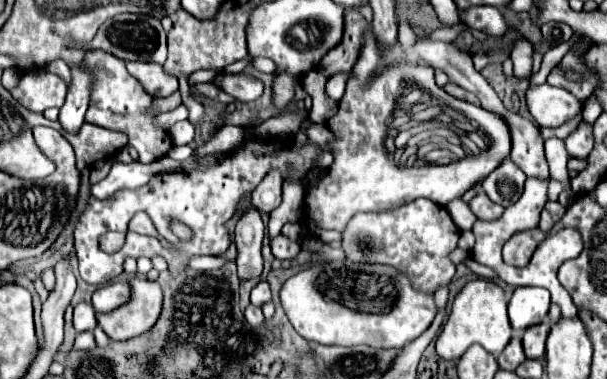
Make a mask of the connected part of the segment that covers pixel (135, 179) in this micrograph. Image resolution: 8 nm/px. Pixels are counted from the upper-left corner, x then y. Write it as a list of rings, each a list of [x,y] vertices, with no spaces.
[[[169,157],[157,159],[153,163],[115,161],[109,175],[103,181],[99,181],[97,185],[93,185],[91,193],[97,199],[105,199],[107,195],[115,195],[115,191],[119,191],[119,189],[135,189],[135,187],[145,185],[147,179],[151,179],[151,175],[165,173],[165,171],[177,171],[177,169],[181,169],[181,163],[177,163]]]

